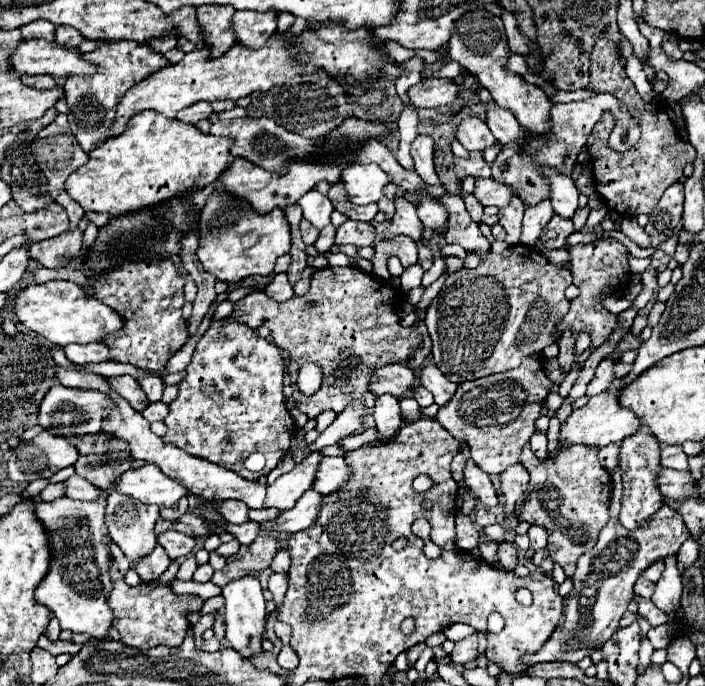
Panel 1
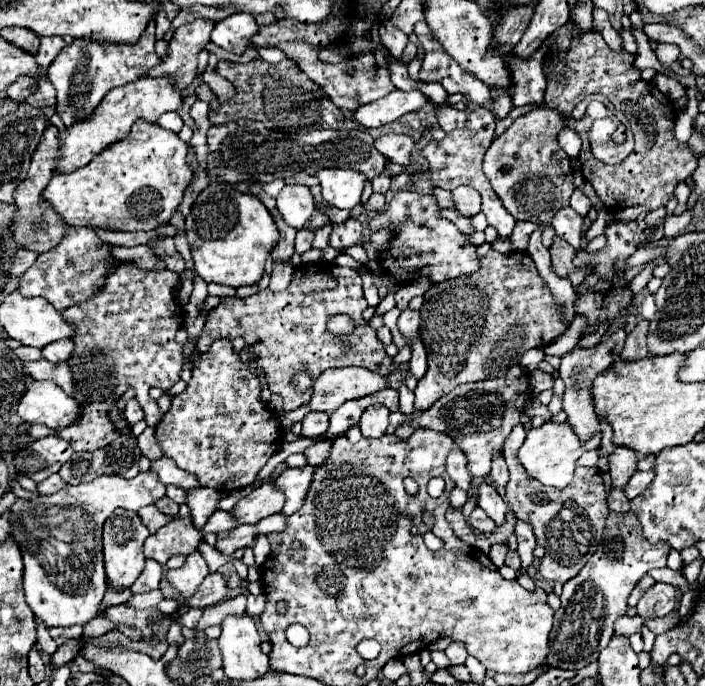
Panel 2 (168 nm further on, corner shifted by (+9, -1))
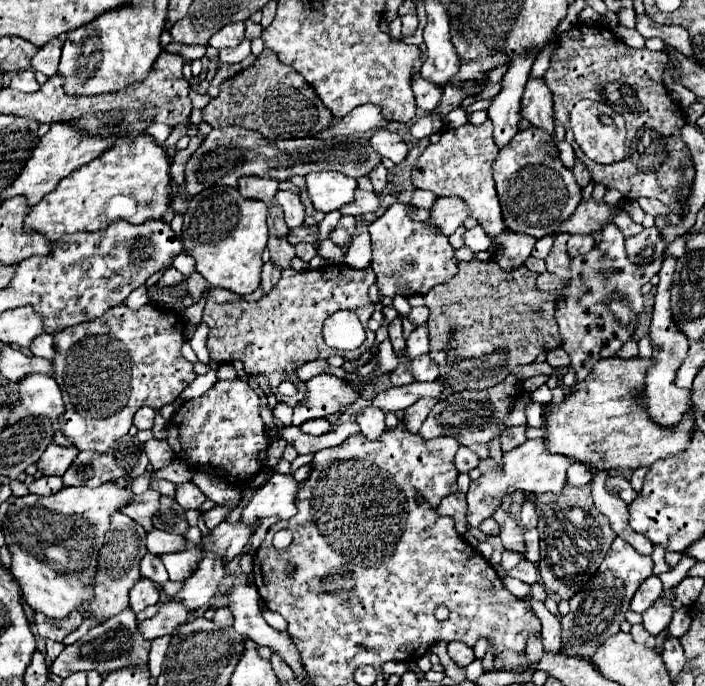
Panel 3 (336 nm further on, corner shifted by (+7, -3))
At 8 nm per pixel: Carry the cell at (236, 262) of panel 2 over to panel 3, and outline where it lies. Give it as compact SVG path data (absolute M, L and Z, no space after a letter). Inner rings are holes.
M214 186L206 192L200 192L190 200L190 206L184 214L184 248L196 260L196 272L200 272L210 286L226 288L234 294L252 294L260 286L260 270L262 270L262 252L268 242L268 206L260 200L242 198L238 188L230 186Z

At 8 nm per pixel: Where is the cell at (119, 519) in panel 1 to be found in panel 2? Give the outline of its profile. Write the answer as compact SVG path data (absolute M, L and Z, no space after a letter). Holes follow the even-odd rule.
M116 510L104 524L104 566L106 566L106 580L108 588L122 592L124 588L130 588L134 580L144 570L144 540L148 538L148 528L142 524L136 512L130 510Z

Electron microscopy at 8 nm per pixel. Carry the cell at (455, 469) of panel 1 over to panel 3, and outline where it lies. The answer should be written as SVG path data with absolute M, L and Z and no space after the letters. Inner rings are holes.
M460 446L454 456L454 466L458 472L470 472L472 468L478 466L478 462L480 462L478 456L470 448L464 448L464 446Z

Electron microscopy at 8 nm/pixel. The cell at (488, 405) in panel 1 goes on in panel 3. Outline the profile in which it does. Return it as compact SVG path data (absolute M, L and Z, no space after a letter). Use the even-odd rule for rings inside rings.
M510 374L504 378L504 382L488 388L488 390L480 390L480 392L454 392L448 398L440 400L432 412L428 414L428 418L424 420L422 428L418 430L418 434L422 438L436 438L436 436L454 436L462 446L474 450L478 454L480 460L488 458L486 452L486 444L494 438L498 438L506 426L504 420L510 416L516 398L522 392L522 382Z

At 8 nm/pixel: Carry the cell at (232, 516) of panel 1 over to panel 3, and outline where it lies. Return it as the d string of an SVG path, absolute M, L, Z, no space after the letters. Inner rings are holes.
M192 482L188 484L180 484L176 488L176 502L184 508L184 510L198 510L206 500L206 494Z

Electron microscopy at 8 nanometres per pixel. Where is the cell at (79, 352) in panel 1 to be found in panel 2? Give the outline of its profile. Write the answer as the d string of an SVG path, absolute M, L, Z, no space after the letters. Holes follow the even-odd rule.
M62 338L62 340L56 340L56 342L50 342L48 346L42 348L42 358L50 360L50 362L66 362L72 354L74 346L72 346L72 340L70 338Z

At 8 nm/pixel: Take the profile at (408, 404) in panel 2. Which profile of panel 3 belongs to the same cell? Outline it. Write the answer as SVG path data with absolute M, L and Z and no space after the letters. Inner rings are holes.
M404 360L392 374L390 374L390 380L392 380L392 386L406 386L410 382L414 382L414 378L406 372L406 366L408 366L408 360Z

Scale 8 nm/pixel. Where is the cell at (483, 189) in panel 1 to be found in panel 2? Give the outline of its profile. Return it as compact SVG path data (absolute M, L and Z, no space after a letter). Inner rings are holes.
M470 186L452 190L452 202L456 212L462 216L474 216L480 212L480 194L476 194L476 190L472 190Z

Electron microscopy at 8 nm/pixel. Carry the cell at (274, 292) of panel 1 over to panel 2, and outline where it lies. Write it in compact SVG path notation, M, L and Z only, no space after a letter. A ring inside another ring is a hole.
M292 260L288 262L274 262L274 270L270 274L270 290L284 290L290 282L290 274L294 272L294 266L292 266Z

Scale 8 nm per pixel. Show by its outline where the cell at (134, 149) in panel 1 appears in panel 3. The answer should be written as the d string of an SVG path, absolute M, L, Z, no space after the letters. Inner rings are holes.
M150 134L138 138L118 138L104 156L74 170L66 176L54 192L46 194L40 204L30 208L24 226L46 234L56 242L64 234L78 230L104 230L118 220L142 224L146 220L162 220L172 202L170 158L162 144L156 144Z

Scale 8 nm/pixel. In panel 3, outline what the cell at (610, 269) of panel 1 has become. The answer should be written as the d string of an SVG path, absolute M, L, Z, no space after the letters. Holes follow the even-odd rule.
M558 234L556 240L554 240L554 246L546 258L546 264L548 264L548 272L552 276L570 276L570 256L566 252L566 242L568 242L568 236L570 234Z

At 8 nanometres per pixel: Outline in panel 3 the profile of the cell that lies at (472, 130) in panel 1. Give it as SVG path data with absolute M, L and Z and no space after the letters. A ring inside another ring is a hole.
M414 76L414 80L412 80L412 90L414 90L414 96L416 96L418 108L422 108L422 110L434 114L434 110L438 108L440 100L442 100L442 88L420 80L420 76Z

